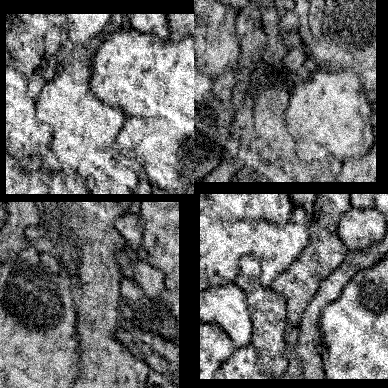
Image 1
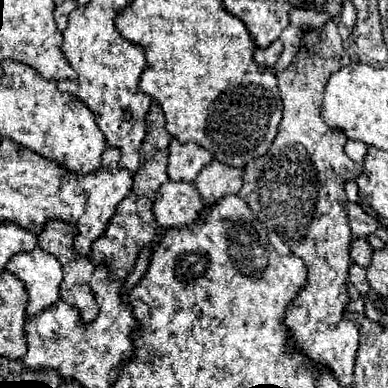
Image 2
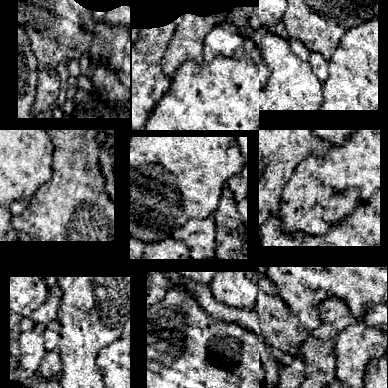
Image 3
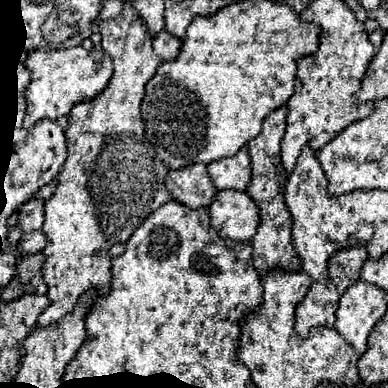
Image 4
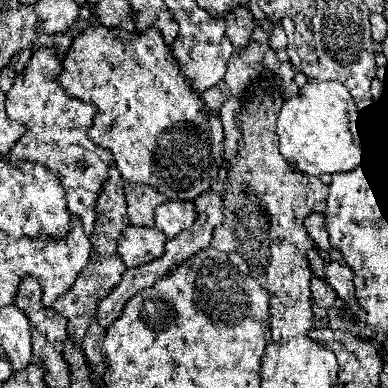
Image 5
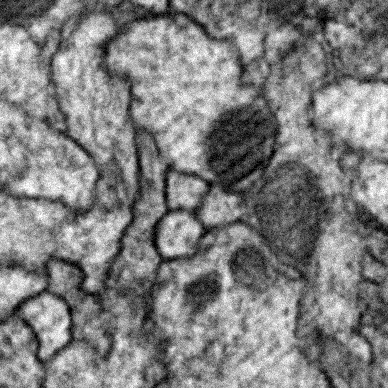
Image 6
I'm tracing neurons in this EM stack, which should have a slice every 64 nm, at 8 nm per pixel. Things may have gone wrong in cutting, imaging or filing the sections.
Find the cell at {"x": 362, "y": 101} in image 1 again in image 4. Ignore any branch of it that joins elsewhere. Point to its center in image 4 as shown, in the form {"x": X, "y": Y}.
{"x": 60, "y": 78}

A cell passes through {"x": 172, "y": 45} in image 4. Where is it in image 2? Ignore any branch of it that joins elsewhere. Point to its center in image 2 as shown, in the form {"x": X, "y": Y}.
{"x": 268, "y": 57}

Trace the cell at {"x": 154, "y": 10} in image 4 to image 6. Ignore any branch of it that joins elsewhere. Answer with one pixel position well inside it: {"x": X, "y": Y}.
{"x": 280, "y": 38}

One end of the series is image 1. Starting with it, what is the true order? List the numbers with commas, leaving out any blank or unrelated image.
1, 5, 3, 2, 6, 4

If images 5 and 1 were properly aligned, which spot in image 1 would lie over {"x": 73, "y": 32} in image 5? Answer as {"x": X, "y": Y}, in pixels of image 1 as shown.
{"x": 104, "y": 34}

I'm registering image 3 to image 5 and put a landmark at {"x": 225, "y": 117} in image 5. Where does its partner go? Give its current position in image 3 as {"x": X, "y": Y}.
{"x": 104, "y": 138}

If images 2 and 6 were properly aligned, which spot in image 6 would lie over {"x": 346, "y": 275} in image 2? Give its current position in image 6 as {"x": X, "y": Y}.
{"x": 353, "y": 290}

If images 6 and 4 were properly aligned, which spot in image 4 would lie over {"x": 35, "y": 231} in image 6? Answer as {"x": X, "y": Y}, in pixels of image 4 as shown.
{"x": 378, "y": 222}

